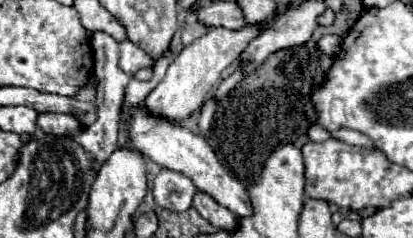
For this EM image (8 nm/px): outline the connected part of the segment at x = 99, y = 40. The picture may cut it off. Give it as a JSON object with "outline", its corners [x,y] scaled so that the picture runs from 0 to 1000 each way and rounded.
{"outline":[[[242,130],[223,147],[223,231],[228,231],[228,307],[242,332],[237,357],[237,500],[223,534],[203,542],[189,576],[179,576],[208,634],[213,651],[237,685],[252,693],[262,651],[271,651],[286,626],[286,508],[291,508],[291,466],[295,466],[295,424],[300,424],[300,366],[315,340],[315,315],[300,315],[300,298],[286,290],[286,181]]]}

